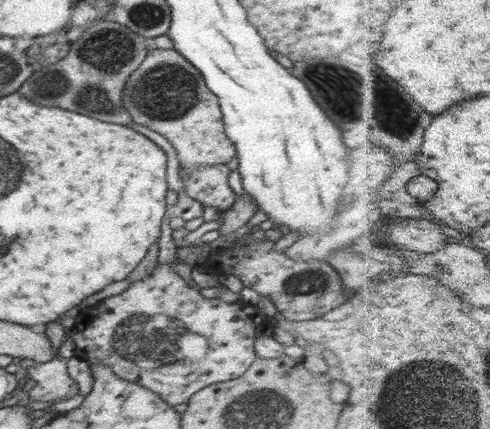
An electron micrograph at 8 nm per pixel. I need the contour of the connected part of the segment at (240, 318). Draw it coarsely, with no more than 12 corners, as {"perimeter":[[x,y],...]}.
{"perimeter":[[157,262],[71,328],[171,406],[243,375],[273,326]]}

